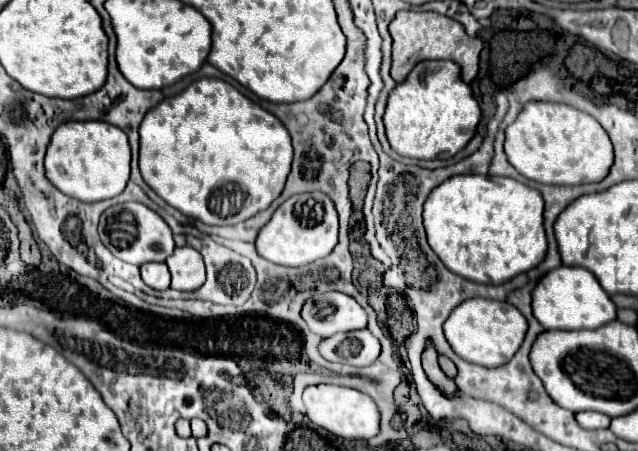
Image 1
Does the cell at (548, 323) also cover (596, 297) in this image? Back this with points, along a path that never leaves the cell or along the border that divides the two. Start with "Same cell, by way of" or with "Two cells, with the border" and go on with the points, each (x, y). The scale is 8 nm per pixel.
Same cell, by way of (555, 324)

